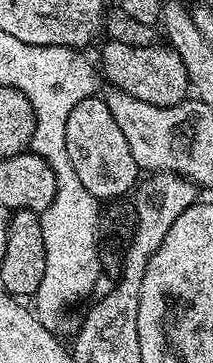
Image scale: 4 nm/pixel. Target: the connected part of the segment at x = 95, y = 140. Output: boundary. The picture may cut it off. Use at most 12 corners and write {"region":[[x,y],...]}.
{"region":[[104,98],[69,113],[65,145],[95,199],[130,194],[141,169]]}

